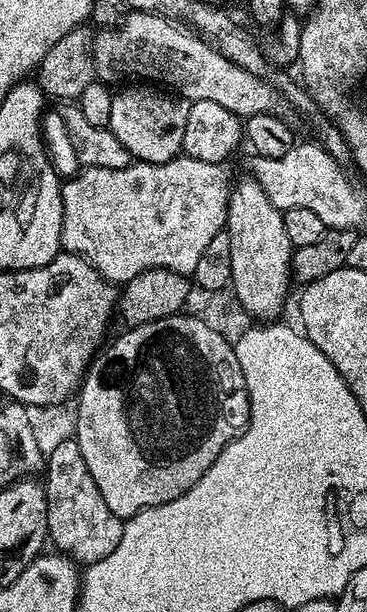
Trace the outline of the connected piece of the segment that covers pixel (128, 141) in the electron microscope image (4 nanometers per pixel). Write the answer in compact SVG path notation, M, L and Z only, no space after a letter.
M129 85L117 91L111 103L109 130L124 145L132 158L146 163L166 163L178 158L183 149L183 132L187 125L191 101L178 95L157 93L147 85Z

